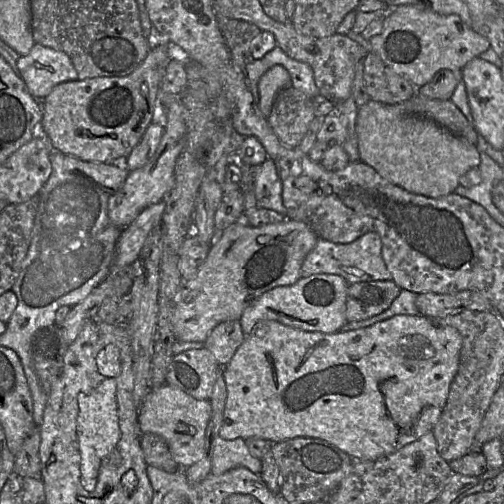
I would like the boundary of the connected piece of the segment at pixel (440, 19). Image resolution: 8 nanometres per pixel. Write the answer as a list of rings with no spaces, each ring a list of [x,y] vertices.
[[[427,4],[401,5],[390,9],[384,17],[382,31],[368,41],[369,51],[375,52],[396,73],[405,77],[416,88],[430,82],[439,70],[460,71],[470,60],[490,48],[487,38],[476,33],[456,14],[440,14]]]

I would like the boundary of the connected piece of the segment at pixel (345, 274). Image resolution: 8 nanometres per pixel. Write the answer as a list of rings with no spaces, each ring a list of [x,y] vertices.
[[[368,232],[349,244],[335,244],[322,238],[317,239],[313,250],[305,257],[300,270],[301,277],[313,274],[334,274],[341,276],[350,284],[367,281],[391,280],[382,258],[382,242],[376,232]]]

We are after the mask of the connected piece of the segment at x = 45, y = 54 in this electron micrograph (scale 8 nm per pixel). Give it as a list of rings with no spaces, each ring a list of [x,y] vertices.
[[[35,43],[27,55],[18,58],[17,69],[27,90],[37,100],[43,100],[60,83],[78,80],[77,71],[65,52],[39,43]]]

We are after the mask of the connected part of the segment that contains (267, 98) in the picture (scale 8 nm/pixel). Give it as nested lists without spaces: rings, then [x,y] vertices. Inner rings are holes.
[[[274,65],[260,78],[258,107],[265,118],[271,113],[278,93],[290,86],[290,74],[282,65]]]

